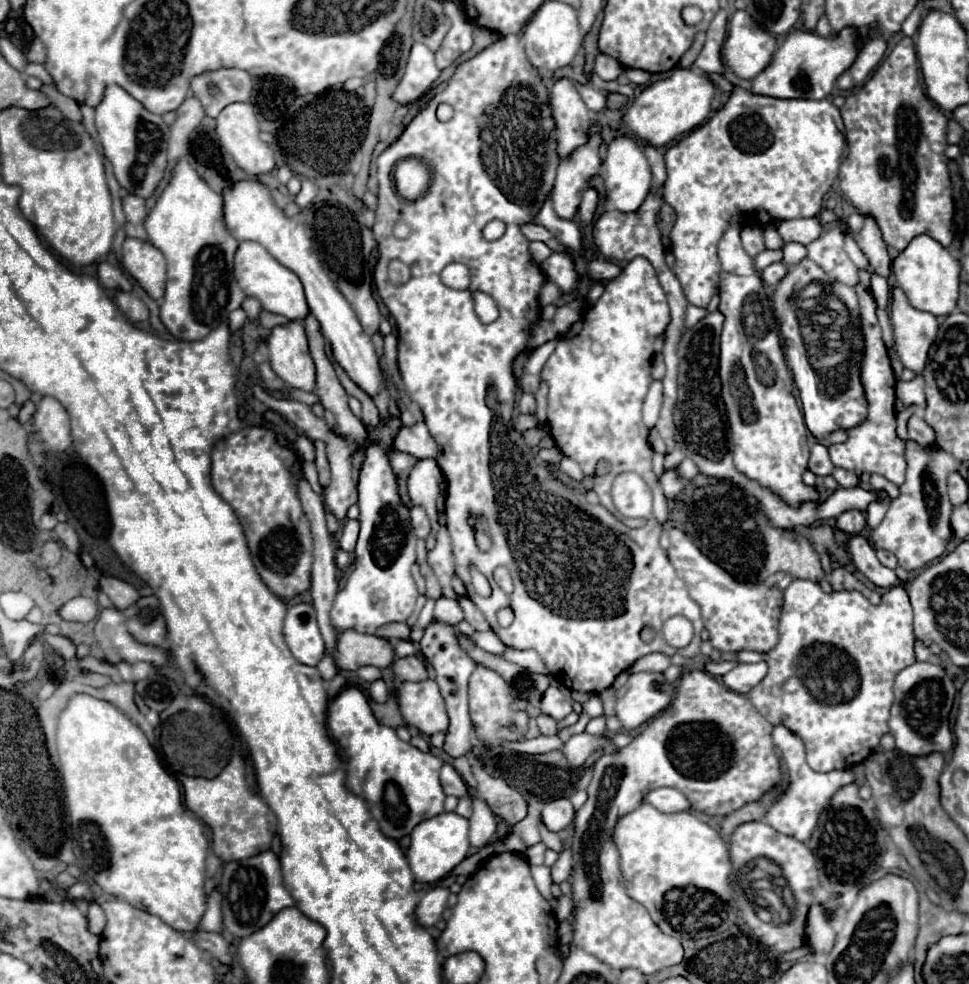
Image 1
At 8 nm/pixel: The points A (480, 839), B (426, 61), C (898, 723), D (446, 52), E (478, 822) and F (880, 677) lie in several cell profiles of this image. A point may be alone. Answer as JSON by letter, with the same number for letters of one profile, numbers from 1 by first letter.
{"A":1,"B":2,"C":3,"D":4,"E":1,"F":5}

